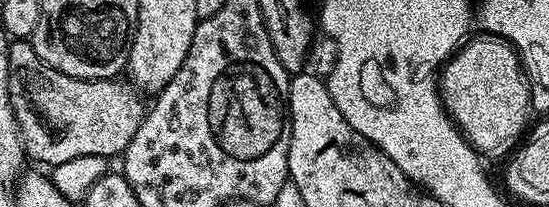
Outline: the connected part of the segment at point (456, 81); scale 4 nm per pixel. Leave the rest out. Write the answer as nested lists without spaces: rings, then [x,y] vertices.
[[[488,31],[480,35],[482,37],[470,36],[446,59],[439,70],[437,94],[441,96],[441,106],[453,118],[453,124],[461,130],[461,136],[477,150],[482,158],[505,159],[516,150],[519,142],[526,136],[527,126],[530,124],[529,88],[531,88],[531,82],[524,65],[521,64],[517,50],[505,38],[500,37],[498,33]]]

